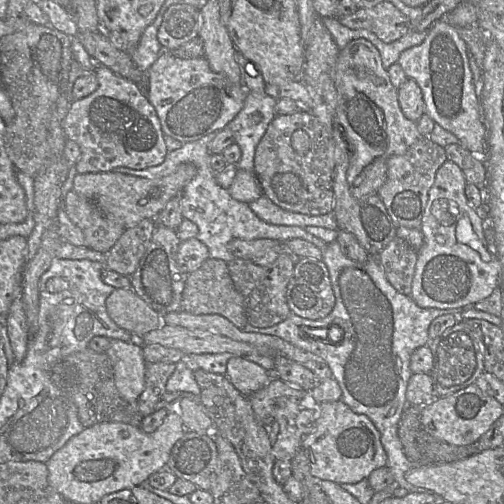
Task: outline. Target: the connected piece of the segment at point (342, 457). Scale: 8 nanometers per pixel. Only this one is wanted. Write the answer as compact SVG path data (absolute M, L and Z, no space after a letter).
M342 400L318 404L320 415L315 429L303 437L301 450L312 476L337 484L355 484L387 464L380 433L364 414L353 412Z

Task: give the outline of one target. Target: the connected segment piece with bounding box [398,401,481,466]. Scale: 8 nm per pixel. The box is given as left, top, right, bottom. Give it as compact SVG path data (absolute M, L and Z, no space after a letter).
M408 404L398 423L398 436L404 454L414 466L433 466L465 459L479 453L478 441L455 446L429 435L420 422L422 406Z

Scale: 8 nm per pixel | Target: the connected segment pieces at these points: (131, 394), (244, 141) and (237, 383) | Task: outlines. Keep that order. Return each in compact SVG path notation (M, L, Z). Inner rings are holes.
M113 339L105 352L113 365L116 388L127 401L137 401L145 388L146 361L142 346L137 340Z
M249 91L243 108L226 128L234 135L242 155L238 168L254 172L254 156L258 143L265 134L269 123L276 116L274 107L277 99L254 91Z
M234 356L228 360L226 374L232 385L246 397L270 381L269 372L265 368L243 356Z

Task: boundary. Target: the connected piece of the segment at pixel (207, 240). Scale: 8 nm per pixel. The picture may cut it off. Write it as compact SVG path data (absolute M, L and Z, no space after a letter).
M213 131L202 138L183 143L176 150L168 151L165 160L156 166L135 170L127 167L115 167L112 171L123 174L158 178L173 173L177 167L185 162L193 163L197 168L195 177L183 188L180 193L180 208L184 218L194 222L198 226L197 239L203 242L209 249L209 257L230 262L235 258L228 248L233 239L253 240L269 238L287 242L293 238L302 238L316 245L322 253L326 250L327 243L308 233L303 227L274 225L260 219L250 208L248 203L234 199L228 189L221 187L216 181L216 171L210 164L212 153L209 151L209 143L216 137L219 131Z

